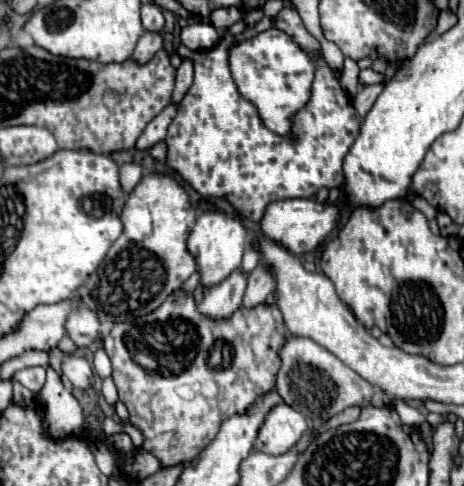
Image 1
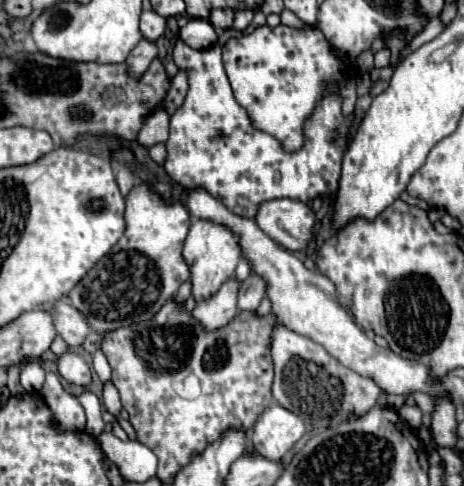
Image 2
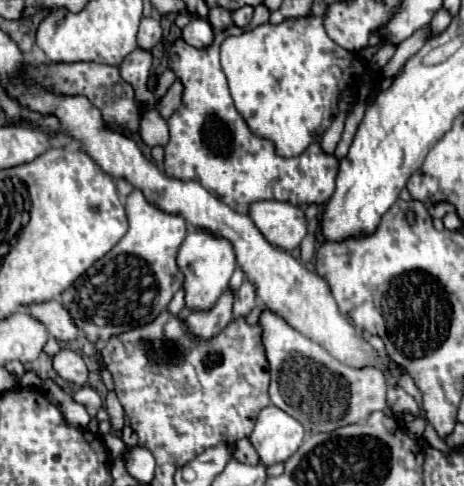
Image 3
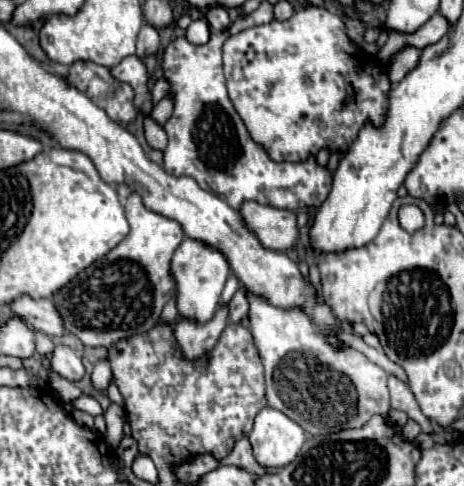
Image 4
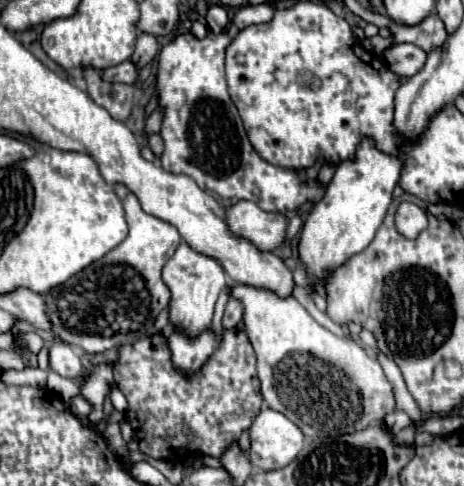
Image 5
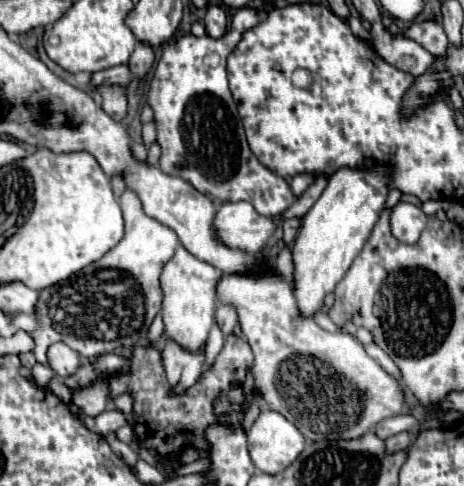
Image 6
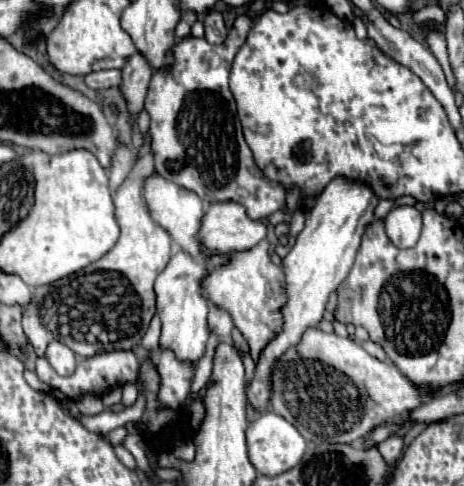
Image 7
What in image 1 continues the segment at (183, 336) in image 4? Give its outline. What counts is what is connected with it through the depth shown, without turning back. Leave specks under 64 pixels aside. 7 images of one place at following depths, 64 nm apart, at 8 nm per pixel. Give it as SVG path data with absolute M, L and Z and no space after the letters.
M240 270L232 272L224 282L220 282L218 286L212 286L204 294L202 302L198 304L198 312L212 320L230 318L242 306L244 280L246 280L246 274L242 274Z

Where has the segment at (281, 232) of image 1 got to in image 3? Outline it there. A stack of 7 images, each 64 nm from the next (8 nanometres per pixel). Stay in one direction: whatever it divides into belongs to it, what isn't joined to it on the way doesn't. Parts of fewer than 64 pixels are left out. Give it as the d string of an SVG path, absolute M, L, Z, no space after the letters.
M272 200L250 204L250 220L262 236L276 248L294 250L306 236L304 212L292 204L276 204Z

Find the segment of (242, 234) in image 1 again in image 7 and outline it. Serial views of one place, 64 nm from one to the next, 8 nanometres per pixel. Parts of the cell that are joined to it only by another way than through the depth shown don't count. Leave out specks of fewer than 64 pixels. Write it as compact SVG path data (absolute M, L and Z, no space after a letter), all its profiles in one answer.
M176 252L154 282L156 314L162 320L160 348L172 350L178 360L192 364L196 364L204 356L206 340L208 340L208 324L206 324L208 300L204 300L198 286L198 280L204 274L206 274L206 266L202 262L196 262L186 252Z

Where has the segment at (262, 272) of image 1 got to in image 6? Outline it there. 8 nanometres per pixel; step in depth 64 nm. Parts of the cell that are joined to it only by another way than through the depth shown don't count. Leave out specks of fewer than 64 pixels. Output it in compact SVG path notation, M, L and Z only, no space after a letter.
M218 304L216 306L216 314L214 314L214 320L218 324L218 328L222 330L224 336L230 336L234 326L238 324L236 320L236 310L232 306L224 306L224 304Z

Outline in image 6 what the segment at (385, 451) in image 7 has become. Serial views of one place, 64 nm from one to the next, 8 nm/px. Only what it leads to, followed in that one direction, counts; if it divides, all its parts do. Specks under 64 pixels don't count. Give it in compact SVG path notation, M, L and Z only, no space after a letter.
M400 432L396 436L390 436L386 440L386 452L388 454L394 454L394 452L400 452L400 450L406 450L410 446L410 434L408 432Z

